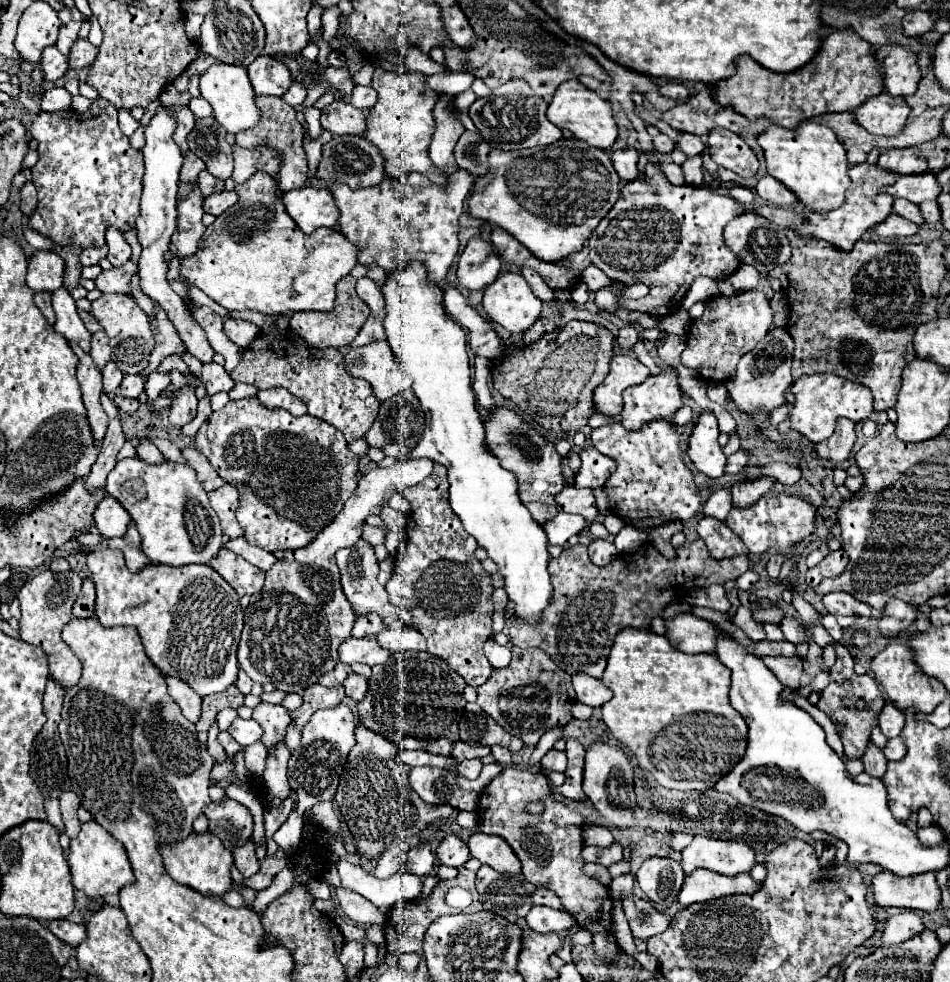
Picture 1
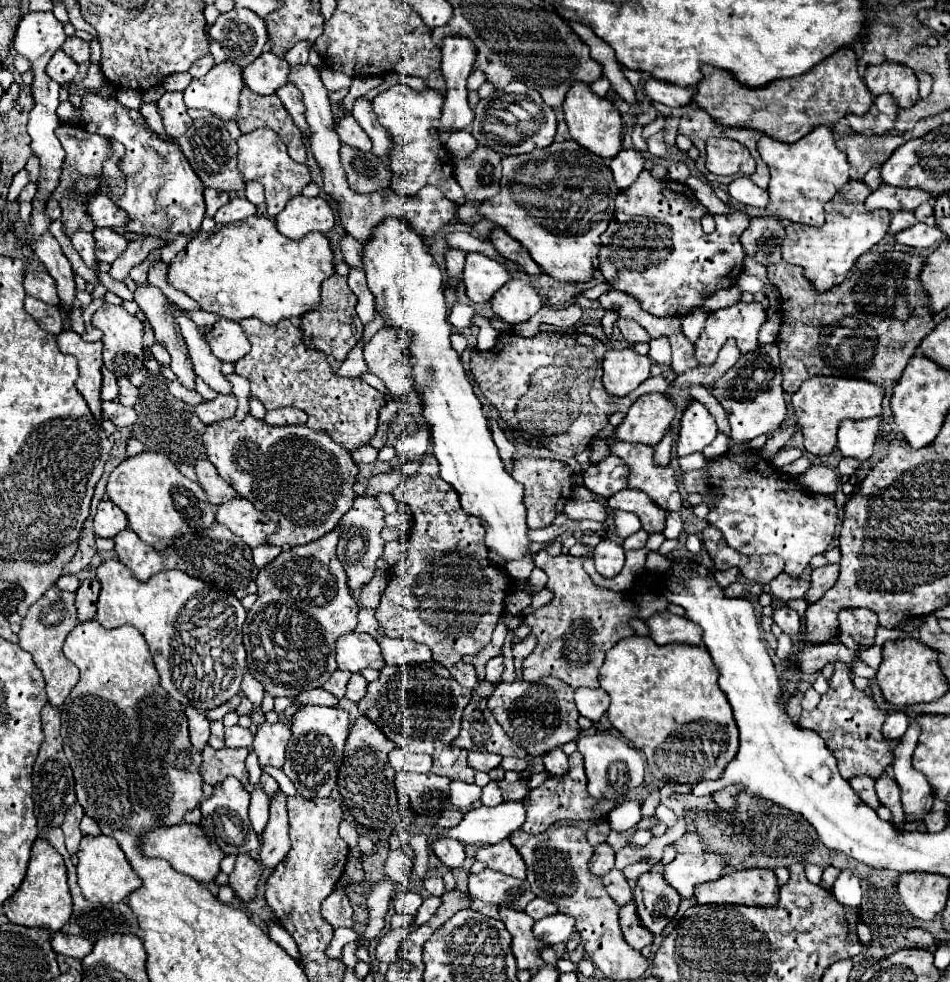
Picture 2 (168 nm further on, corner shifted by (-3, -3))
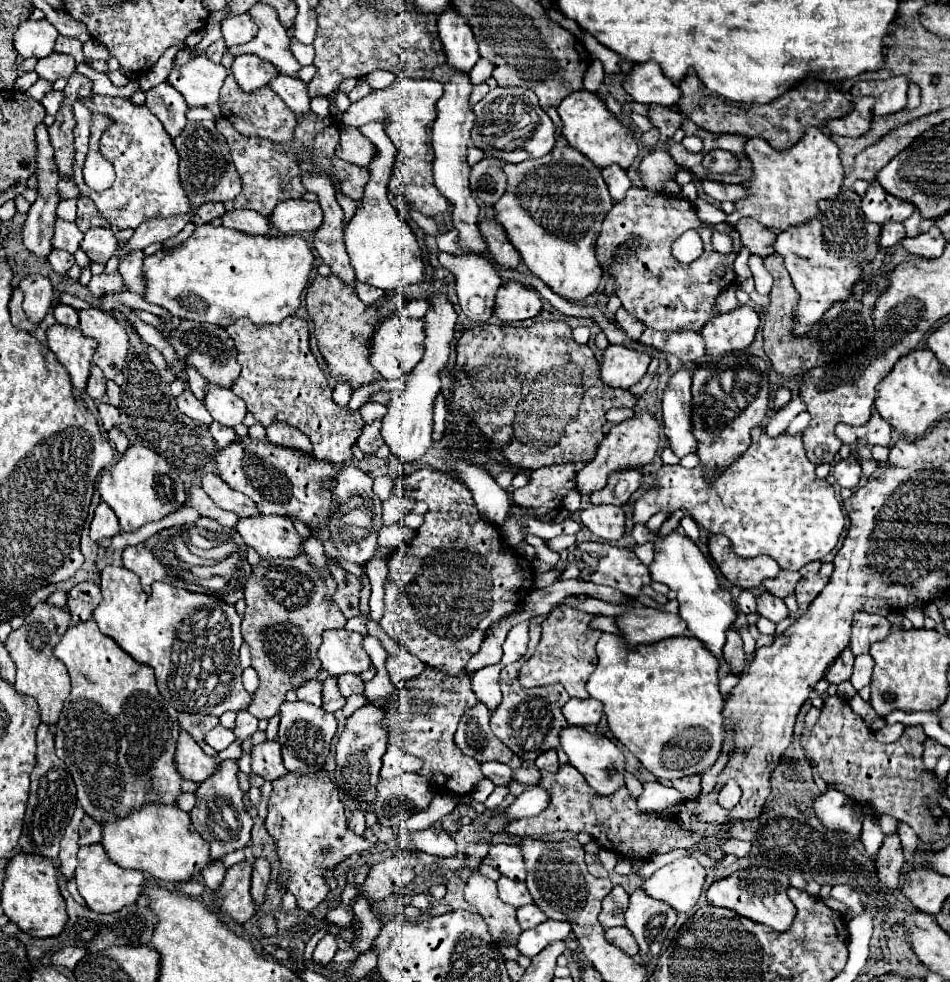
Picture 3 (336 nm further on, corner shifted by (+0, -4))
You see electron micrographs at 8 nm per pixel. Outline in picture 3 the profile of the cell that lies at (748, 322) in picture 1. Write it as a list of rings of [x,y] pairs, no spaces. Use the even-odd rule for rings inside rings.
[[[738,306],[732,312],[718,314],[700,330],[706,342],[706,358],[716,360],[718,356],[734,350],[744,350],[754,342],[760,316],[750,306]]]

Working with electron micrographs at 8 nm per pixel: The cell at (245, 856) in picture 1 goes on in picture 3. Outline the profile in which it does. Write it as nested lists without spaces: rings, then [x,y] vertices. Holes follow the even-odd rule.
[[[246,860],[230,866],[226,870],[222,888],[216,894],[216,902],[220,904],[220,908],[240,924],[254,916],[254,900],[250,898],[250,874],[252,866]]]

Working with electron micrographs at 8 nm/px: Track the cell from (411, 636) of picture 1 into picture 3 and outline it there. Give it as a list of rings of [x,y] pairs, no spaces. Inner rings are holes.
[[[400,652],[400,654],[388,654],[386,658],[386,668],[390,672],[390,678],[392,678],[392,684],[398,686],[400,682],[404,680],[410,680],[414,676],[418,676],[426,664],[418,660],[418,656],[410,654],[410,652]]]

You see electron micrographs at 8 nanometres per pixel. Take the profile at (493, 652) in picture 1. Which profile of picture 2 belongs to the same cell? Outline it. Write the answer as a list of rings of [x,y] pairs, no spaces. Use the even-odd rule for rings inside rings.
[[[497,655],[487,663],[487,681],[495,687],[501,683],[501,675],[503,675],[503,657]]]

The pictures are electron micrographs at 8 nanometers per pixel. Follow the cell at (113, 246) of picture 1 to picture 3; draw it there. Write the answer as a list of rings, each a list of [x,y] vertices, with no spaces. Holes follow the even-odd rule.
[[[90,228],[84,234],[84,240],[80,242],[80,248],[86,252],[86,256],[92,262],[106,264],[112,258],[114,250],[118,248],[118,242],[116,242],[112,230],[108,230],[108,228]]]

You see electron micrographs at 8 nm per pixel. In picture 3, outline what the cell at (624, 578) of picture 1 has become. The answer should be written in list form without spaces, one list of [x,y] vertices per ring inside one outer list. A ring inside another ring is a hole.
[[[556,606],[546,616],[546,620],[540,624],[542,638],[540,638],[540,644],[538,644],[534,656],[530,656],[522,664],[522,670],[518,674],[520,686],[534,688],[534,686],[544,686],[544,684],[562,684],[572,698],[588,698],[586,682],[598,662],[596,644],[602,634],[600,630],[594,630],[590,626],[594,618],[596,618],[594,614],[582,612],[578,608]]]

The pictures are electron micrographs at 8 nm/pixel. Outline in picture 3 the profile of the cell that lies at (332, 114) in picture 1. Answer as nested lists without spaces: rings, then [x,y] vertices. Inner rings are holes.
[[[342,126],[340,128],[340,142],[336,146],[336,156],[358,166],[368,166],[374,158],[376,150],[370,140],[364,138],[364,134],[358,128]]]

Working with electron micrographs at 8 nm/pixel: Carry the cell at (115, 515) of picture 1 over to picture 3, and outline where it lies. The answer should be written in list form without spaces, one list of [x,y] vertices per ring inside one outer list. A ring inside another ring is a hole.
[[[100,502],[100,506],[94,512],[94,520],[90,524],[90,538],[94,542],[100,542],[116,534],[120,534],[118,518],[114,518],[114,510],[110,510],[104,502]]]

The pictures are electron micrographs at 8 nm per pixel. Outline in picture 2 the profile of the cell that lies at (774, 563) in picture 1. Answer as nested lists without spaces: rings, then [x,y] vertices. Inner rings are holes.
[[[781,573],[779,577],[775,577],[769,585],[771,585],[771,595],[781,601],[801,599],[801,597],[805,597],[805,593],[809,589],[809,587],[801,587],[801,581],[789,577],[787,573]]]

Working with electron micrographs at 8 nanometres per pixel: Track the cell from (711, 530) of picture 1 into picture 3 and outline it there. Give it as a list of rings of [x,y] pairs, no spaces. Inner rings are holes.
[[[710,534],[708,538],[708,550],[714,562],[718,564],[724,578],[742,588],[742,590],[754,590],[760,588],[764,580],[776,578],[780,572],[778,562],[770,556],[756,556],[756,558],[742,558],[732,552],[730,540],[726,536]]]

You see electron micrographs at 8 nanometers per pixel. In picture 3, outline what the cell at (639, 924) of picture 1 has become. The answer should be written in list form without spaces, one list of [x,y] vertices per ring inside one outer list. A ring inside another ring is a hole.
[[[616,926],[616,928],[610,928],[606,930],[606,938],[620,946],[628,956],[636,956],[638,954],[638,944],[634,942],[634,936],[630,934],[630,930],[626,930],[626,926]]]

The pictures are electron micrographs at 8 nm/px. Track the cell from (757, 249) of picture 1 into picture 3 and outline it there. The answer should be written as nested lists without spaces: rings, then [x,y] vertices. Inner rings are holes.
[[[742,218],[736,224],[736,230],[742,236],[742,244],[756,256],[768,256],[774,252],[774,240],[776,240],[776,232],[762,226],[760,222],[752,220],[752,218]]]

